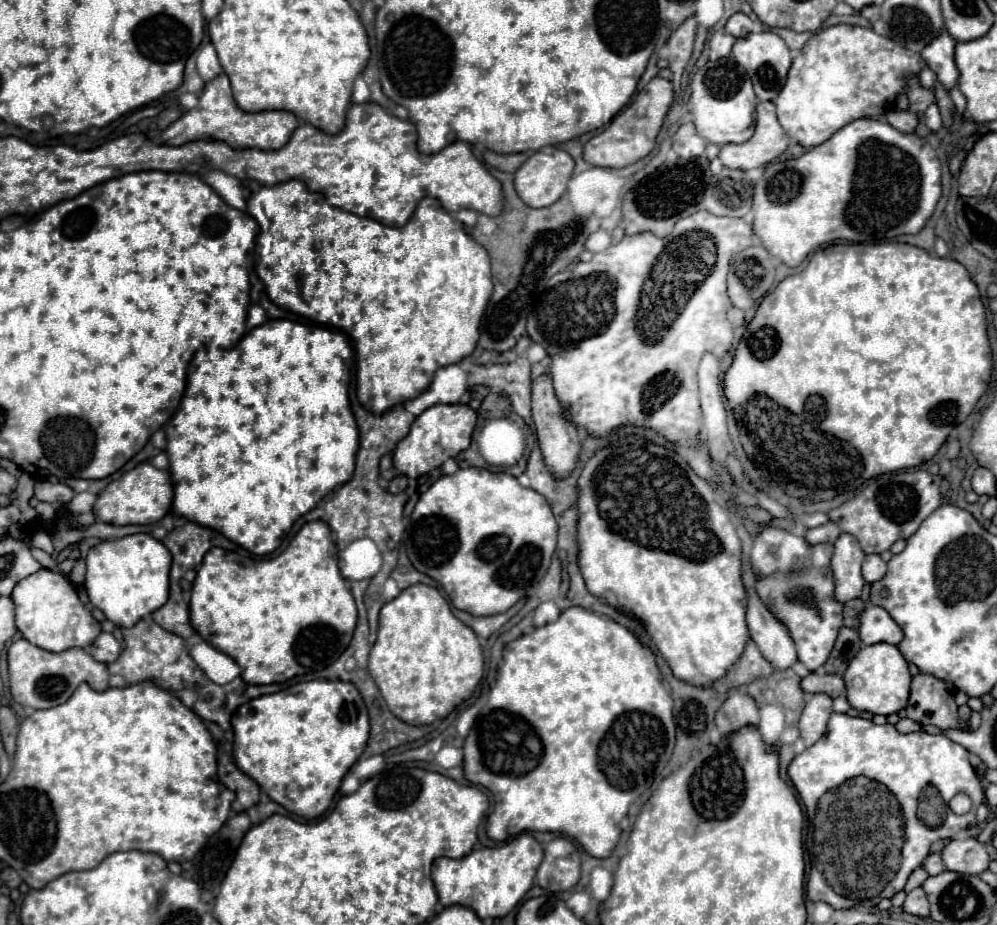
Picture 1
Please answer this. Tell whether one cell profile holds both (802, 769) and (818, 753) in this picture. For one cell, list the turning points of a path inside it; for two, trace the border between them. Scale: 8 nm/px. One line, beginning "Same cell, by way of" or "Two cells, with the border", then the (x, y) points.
Same cell, by way of (806, 769)

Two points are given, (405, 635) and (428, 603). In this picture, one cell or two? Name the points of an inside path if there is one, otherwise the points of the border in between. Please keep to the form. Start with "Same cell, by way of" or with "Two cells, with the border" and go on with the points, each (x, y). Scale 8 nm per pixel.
Same cell, by way of (408, 642)

